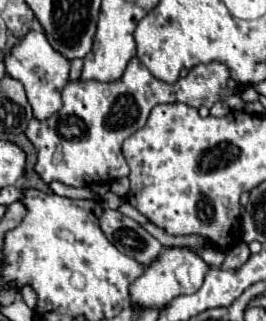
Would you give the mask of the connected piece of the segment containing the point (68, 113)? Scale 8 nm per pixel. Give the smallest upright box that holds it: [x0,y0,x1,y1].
[25,58,237,188]

